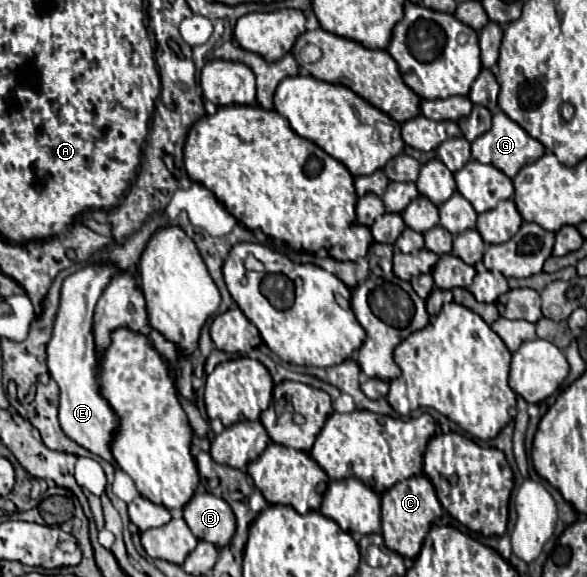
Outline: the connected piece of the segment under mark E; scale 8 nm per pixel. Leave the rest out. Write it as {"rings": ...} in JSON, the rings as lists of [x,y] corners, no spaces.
{"rings":[[[104,264],[100,268],[86,266],[70,274],[62,284],[60,306],[54,320],[54,332],[48,342],[48,370],[60,388],[60,426],[62,430],[76,440],[80,446],[88,448],[92,454],[114,464],[110,454],[110,440],[116,432],[118,418],[110,404],[100,396],[98,376],[96,376],[96,344],[92,340],[92,320],[94,308],[118,272],[114,264]]]}

